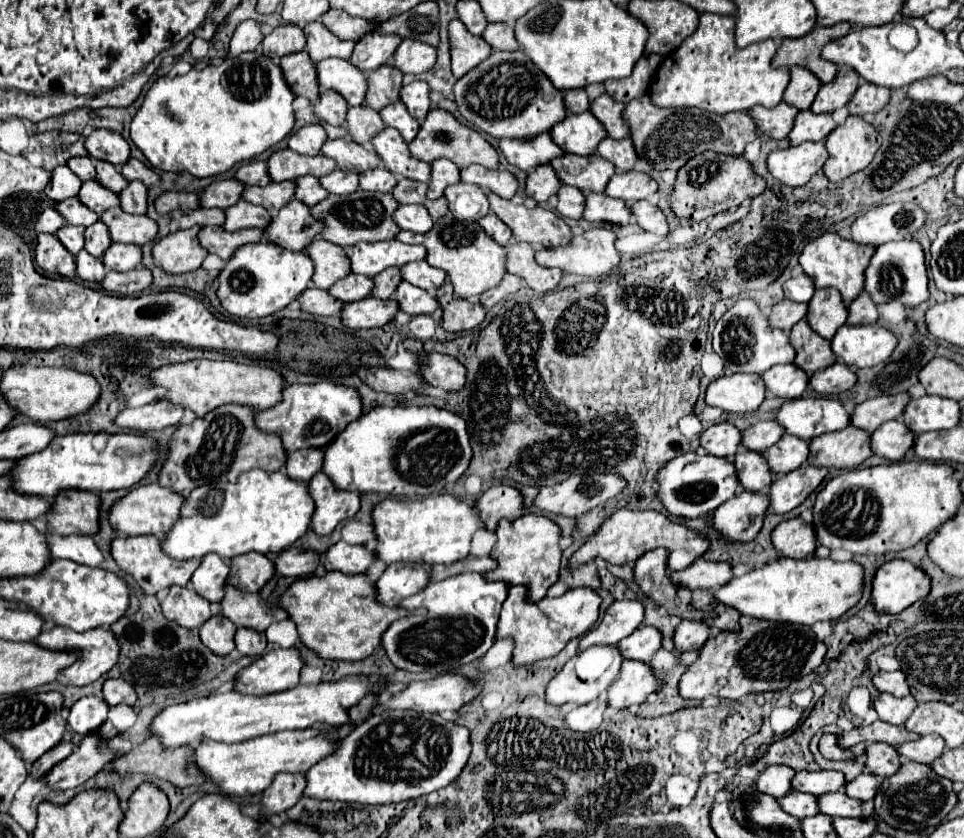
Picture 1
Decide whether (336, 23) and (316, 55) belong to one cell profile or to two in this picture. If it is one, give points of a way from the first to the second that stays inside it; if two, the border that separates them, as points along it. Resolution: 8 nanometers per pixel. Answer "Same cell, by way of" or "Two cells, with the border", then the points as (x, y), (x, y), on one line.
Two cells, with the border (320, 20), (323, 22), (323, 25), (327, 27), (327, 29), (332, 34), (335, 34), (337, 37), (339, 37), (339, 39), (352, 39), (356, 42)

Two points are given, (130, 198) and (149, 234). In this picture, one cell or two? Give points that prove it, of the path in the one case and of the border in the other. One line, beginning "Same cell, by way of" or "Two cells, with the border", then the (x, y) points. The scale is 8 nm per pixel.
Two cells, with the border (120, 206), (123, 208), (123, 211), (126, 211), (128, 214), (147, 214)

